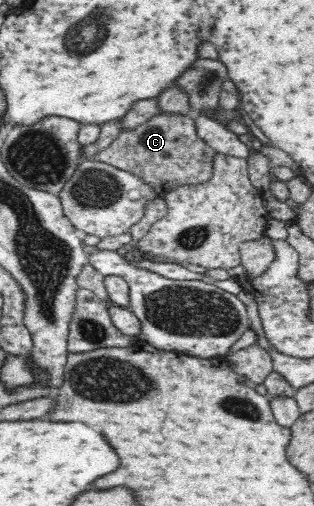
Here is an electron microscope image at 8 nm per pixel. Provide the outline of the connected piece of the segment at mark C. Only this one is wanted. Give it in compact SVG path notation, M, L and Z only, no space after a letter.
M160 113L134 130L120 132L108 148L94 156L94 160L135 174L156 192L165 193L173 187L205 184L214 174L214 156L217 153L196 134L194 115Z

